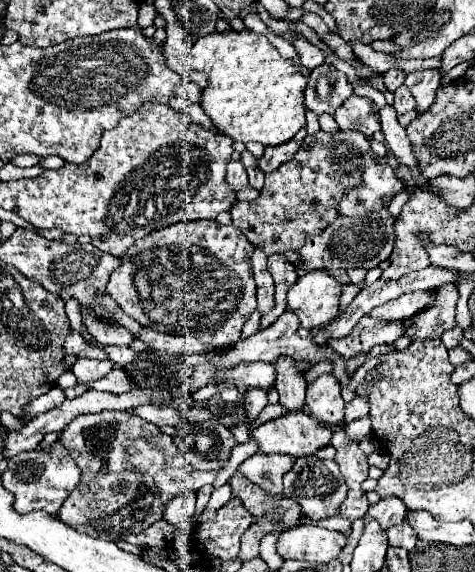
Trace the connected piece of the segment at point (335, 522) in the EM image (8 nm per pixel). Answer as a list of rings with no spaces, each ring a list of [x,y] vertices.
[[[331,517],[331,519],[325,519],[325,521],[311,521],[311,519],[307,519],[307,523],[321,525],[321,527],[333,529],[333,531],[341,531],[341,533],[351,533],[351,521],[343,519],[343,517]]]

